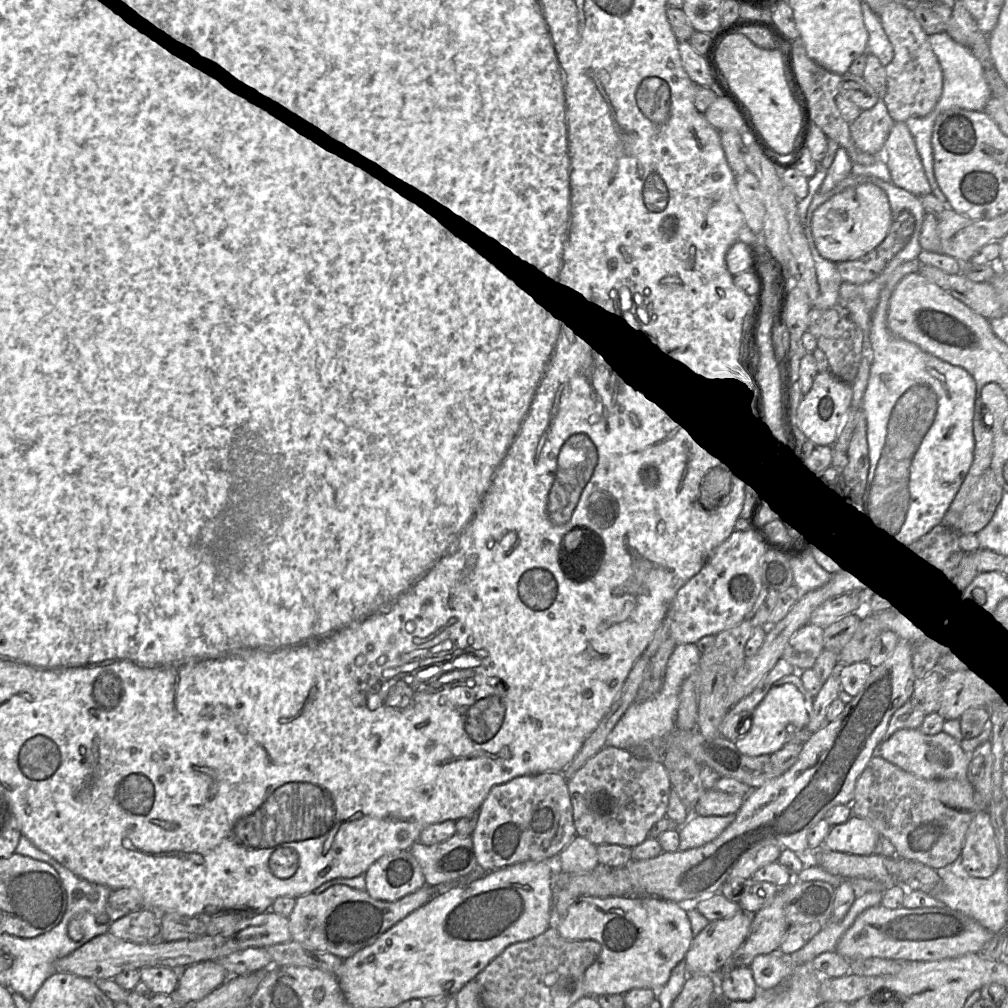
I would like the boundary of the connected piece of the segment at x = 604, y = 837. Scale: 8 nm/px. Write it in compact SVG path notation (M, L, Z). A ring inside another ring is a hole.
M604 747L567 780L573 808L576 835L595 846L618 844L633 848L648 838L651 827L666 815L671 782L668 772L658 758L647 758L616 747Z

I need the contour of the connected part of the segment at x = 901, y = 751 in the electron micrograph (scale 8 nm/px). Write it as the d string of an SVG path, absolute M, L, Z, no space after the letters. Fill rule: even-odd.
M900 729L881 742L877 754L920 778L967 780L970 755L963 751L959 742L944 732L926 735L920 729Z

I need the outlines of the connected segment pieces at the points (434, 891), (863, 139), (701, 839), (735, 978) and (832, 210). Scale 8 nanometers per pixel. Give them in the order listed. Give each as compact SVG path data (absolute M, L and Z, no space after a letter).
M342 884L333 885L320 894L311 892L296 898L296 904L288 917L291 941L344 960L374 943L397 922L451 888L452 885L424 885L394 902L376 900L365 890Z
M880 99L849 123L849 130L859 150L872 155L883 155L884 143L894 123L885 103Z
M736 814L726 816L691 815L687 822L679 826L679 850L685 851L703 846L716 839L736 818Z
M749 967L736 968L725 974L718 988L730 1001L750 1001L759 992Z
M871 182L851 185L833 195L814 211L812 236L819 254L833 262L856 260L875 249L888 234L891 207L883 189Z

